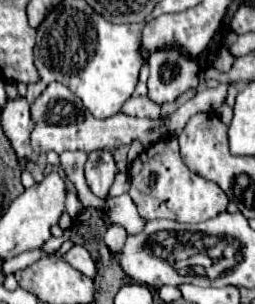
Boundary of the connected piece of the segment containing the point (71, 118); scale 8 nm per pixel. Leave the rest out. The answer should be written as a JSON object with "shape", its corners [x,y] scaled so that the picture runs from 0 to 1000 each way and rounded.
{"shape":[[[200,273],[176,306],[145,326],[129,345],[129,391],[137,424],[122,431],[122,484],[161,516],[184,497],[247,503],[247,497],[380,497],[380,490],[451,490],[467,477],[506,477],[522,457],[545,457],[569,484],[592,470],[616,470],[655,444],[655,418],[624,398],[584,391],[514,391],[490,372],[459,372],[427,391],[373,391],[325,339],[278,306],[271,286],[247,286],[247,273]]]}

